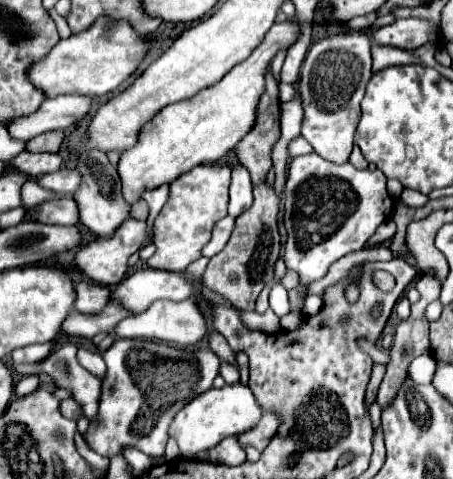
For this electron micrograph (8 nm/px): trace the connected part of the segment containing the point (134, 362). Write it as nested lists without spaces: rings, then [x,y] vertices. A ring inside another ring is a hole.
[[[117,339],[107,351],[101,353],[107,373],[103,377],[103,395],[101,395],[101,405],[97,411],[97,417],[89,423],[87,433],[83,435],[87,445],[103,455],[103,457],[113,457],[113,455],[123,455],[127,447],[135,447],[149,455],[151,459],[161,459],[165,453],[165,443],[167,443],[167,427],[173,421],[173,415],[191,399],[199,395],[199,361],[201,361],[201,393],[211,389],[213,379],[219,375],[219,365],[221,359],[211,351],[211,349],[175,349],[165,343],[155,343],[155,341],[139,341],[139,339]]]

